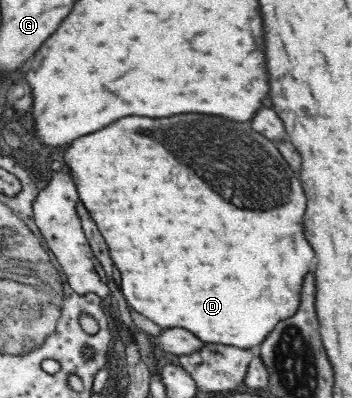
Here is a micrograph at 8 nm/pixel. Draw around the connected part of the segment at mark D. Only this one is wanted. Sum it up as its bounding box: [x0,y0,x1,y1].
[63,113,313,350]

